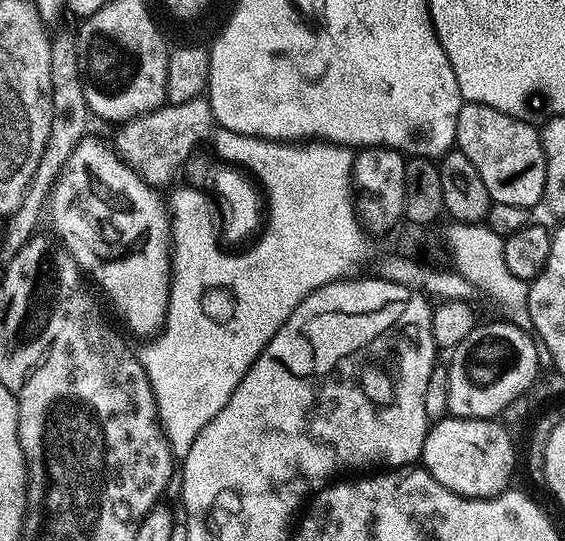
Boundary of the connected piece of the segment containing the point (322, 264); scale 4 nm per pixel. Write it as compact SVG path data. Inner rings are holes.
M218 127L212 133L211 147L221 148L222 154L233 160L245 160L249 164L253 164L253 168L257 168L257 172L261 172L261 180L265 180L265 184L269 184L269 192L273 195L273 228L269 228L269 237L265 239L265 244L261 244L261 248L257 248L257 252L253 252L253 256L249 256L245 260L225 260L225 256L217 256L217 248L213 248L211 230L207 230L203 226L203 209L197 196L197 188L182 186L170 194L169 200L167 196L167 213L168 219L171 221L169 312L159 331L146 343L150 344L145 349L140 349L139 359L149 379L153 398L157 403L157 418L161 423L161 431L165 433L165 438L169 442L169 451L177 458L183 458L187 454L187 450L191 450L191 442L195 442L195 438L203 430L203 426L207 426L207 422L211 422L211 418L215 418L215 414L219 414L219 410L223 410L223 406L227 406L227 398L231 398L231 394L235 390L235 386L239 386L243 374L247 374L247 370L251 370L255 358L259 358L259 354L267 346L267 342L271 342L271 338L275 338L279 326L283 326L287 322L287 318L291 318L295 306L299 306L299 302L303 302L303 298L307 298L315 290L319 290L331 282L356 277L360 273L357 271L360 270L361 263L369 256L369 240L365 237L364 230L361 229L363 220L359 215L358 205L355 203L354 149L341 143L318 138L310 139L308 142L265 140L261 136L235 134L222 127Z

